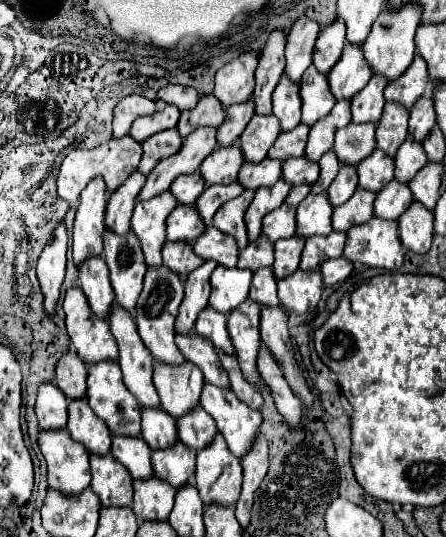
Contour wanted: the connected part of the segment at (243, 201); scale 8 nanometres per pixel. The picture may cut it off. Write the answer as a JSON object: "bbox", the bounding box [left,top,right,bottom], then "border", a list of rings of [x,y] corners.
{"bbox":[213,191,253,251],"border":[[[243,191],[239,197],[223,203],[219,207],[219,211],[215,213],[215,217],[213,217],[213,225],[221,233],[231,235],[237,241],[239,251],[243,251],[249,245],[247,229],[245,229],[245,223],[243,223],[243,215],[245,215],[251,199],[253,199],[253,191]]]}

